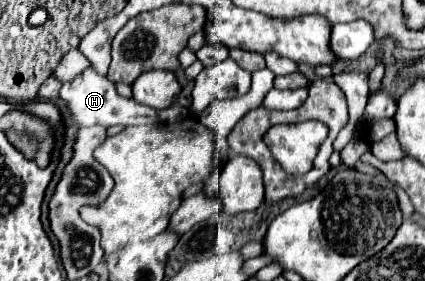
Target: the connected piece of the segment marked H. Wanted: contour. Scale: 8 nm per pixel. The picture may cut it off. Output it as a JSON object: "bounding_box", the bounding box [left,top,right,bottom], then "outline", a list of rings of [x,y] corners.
{"bounding_box":[60,68,158,126],"outline":[[[86,68],[84,72],[80,72],[80,76],[76,76],[70,82],[64,82],[62,90],[60,90],[60,98],[68,104],[74,120],[80,126],[114,126],[114,124],[122,124],[122,126],[142,126],[142,124],[156,124],[158,122],[158,112],[154,108],[142,106],[134,100],[126,100],[116,92],[114,82],[110,82],[106,76],[100,76],[94,68]]]}

